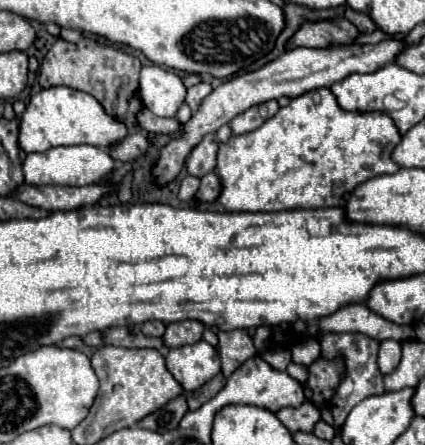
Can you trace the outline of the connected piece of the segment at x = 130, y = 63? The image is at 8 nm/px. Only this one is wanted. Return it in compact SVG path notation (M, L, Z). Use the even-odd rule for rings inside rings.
M82 37L78 43L68 43L64 39L58 39L52 49L46 53L42 65L40 65L40 85L56 87L66 85L84 93L90 93L96 97L102 107L124 121L128 129L136 127L136 113L142 109L142 103L136 99L138 91L138 75L140 75L140 61L134 55L128 55L120 49L108 49L110 45L100 45L94 39Z

